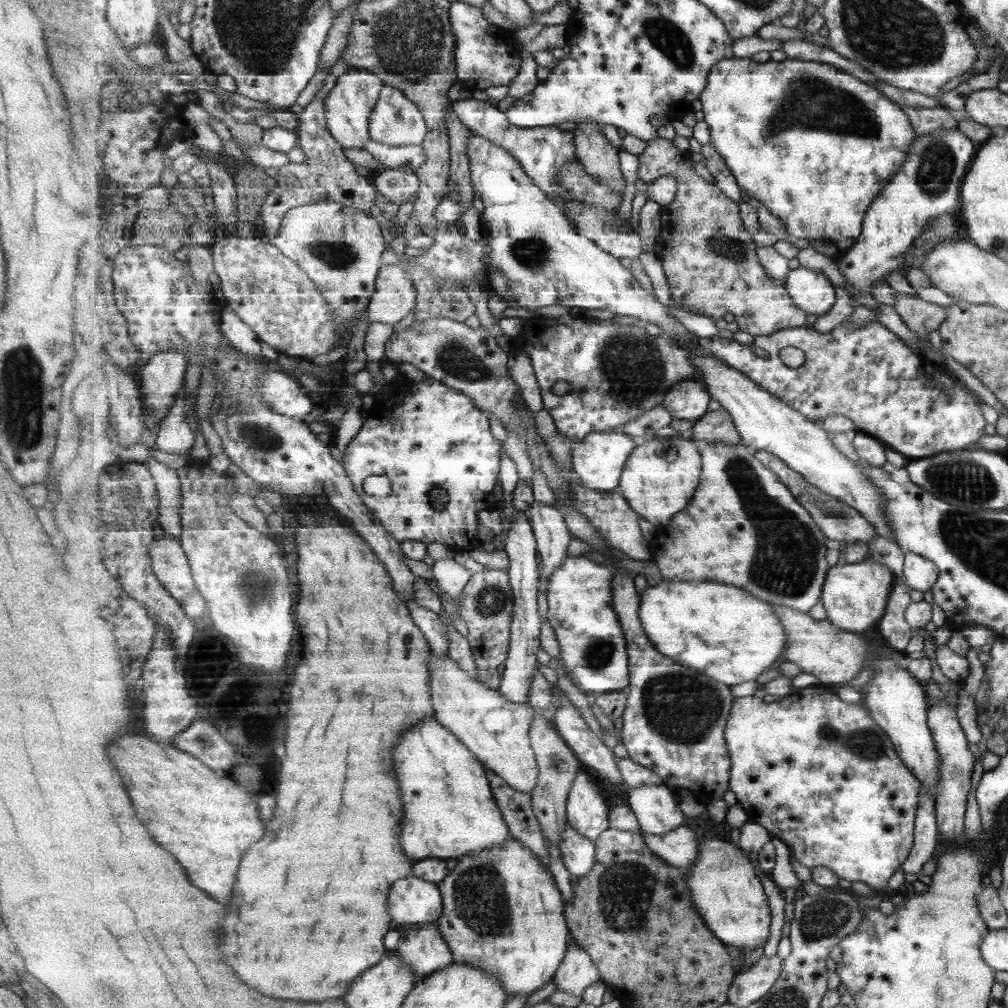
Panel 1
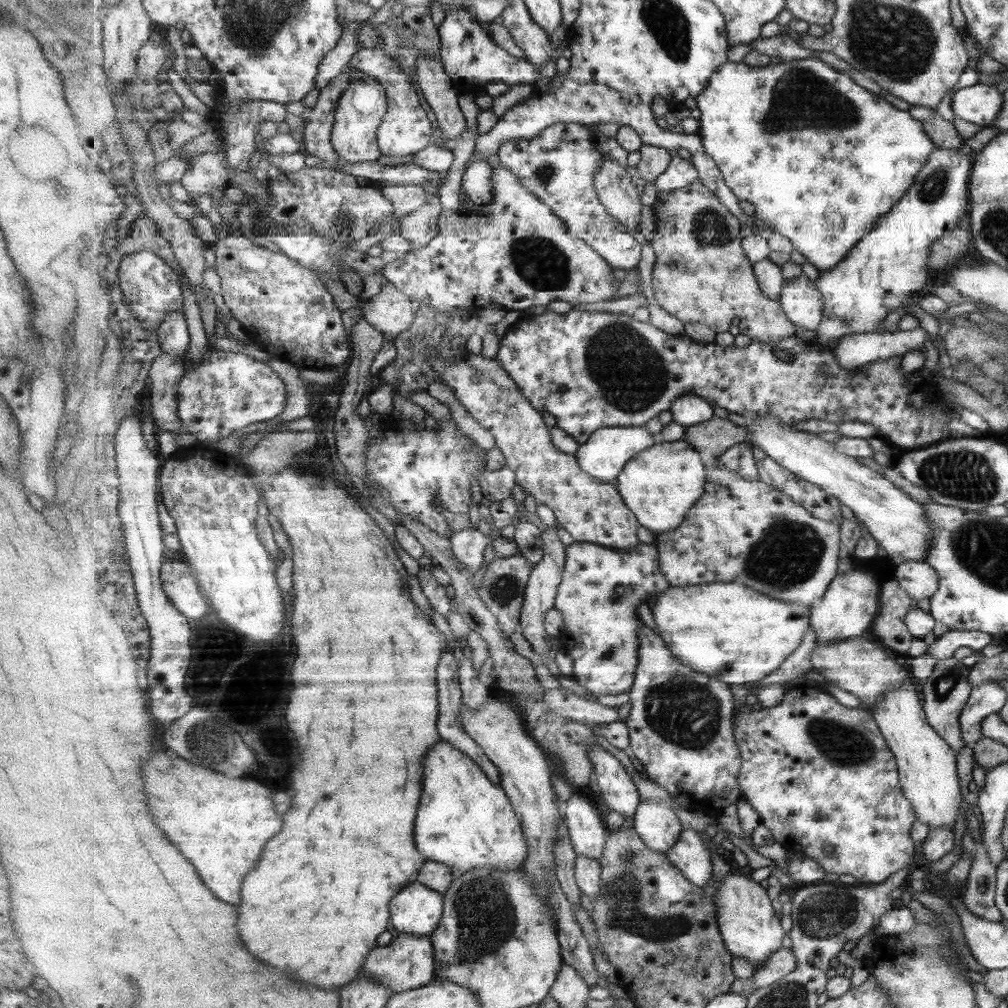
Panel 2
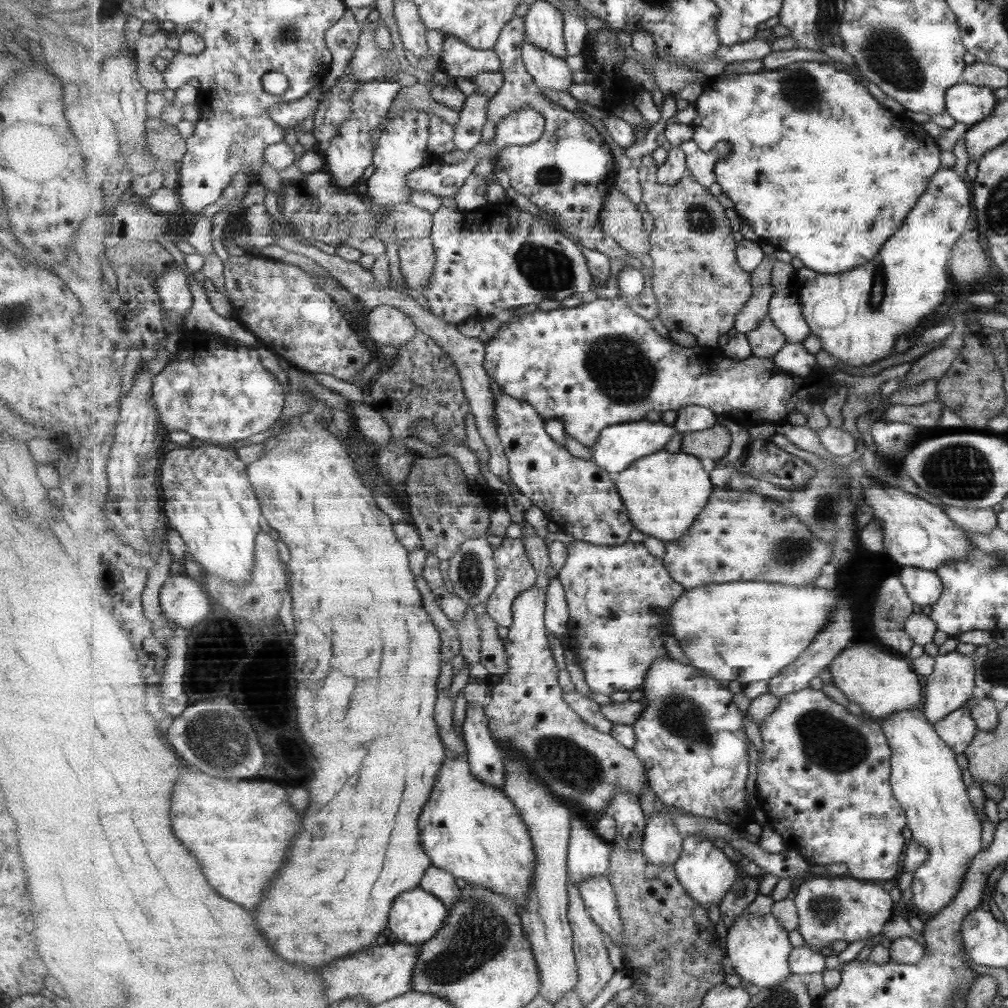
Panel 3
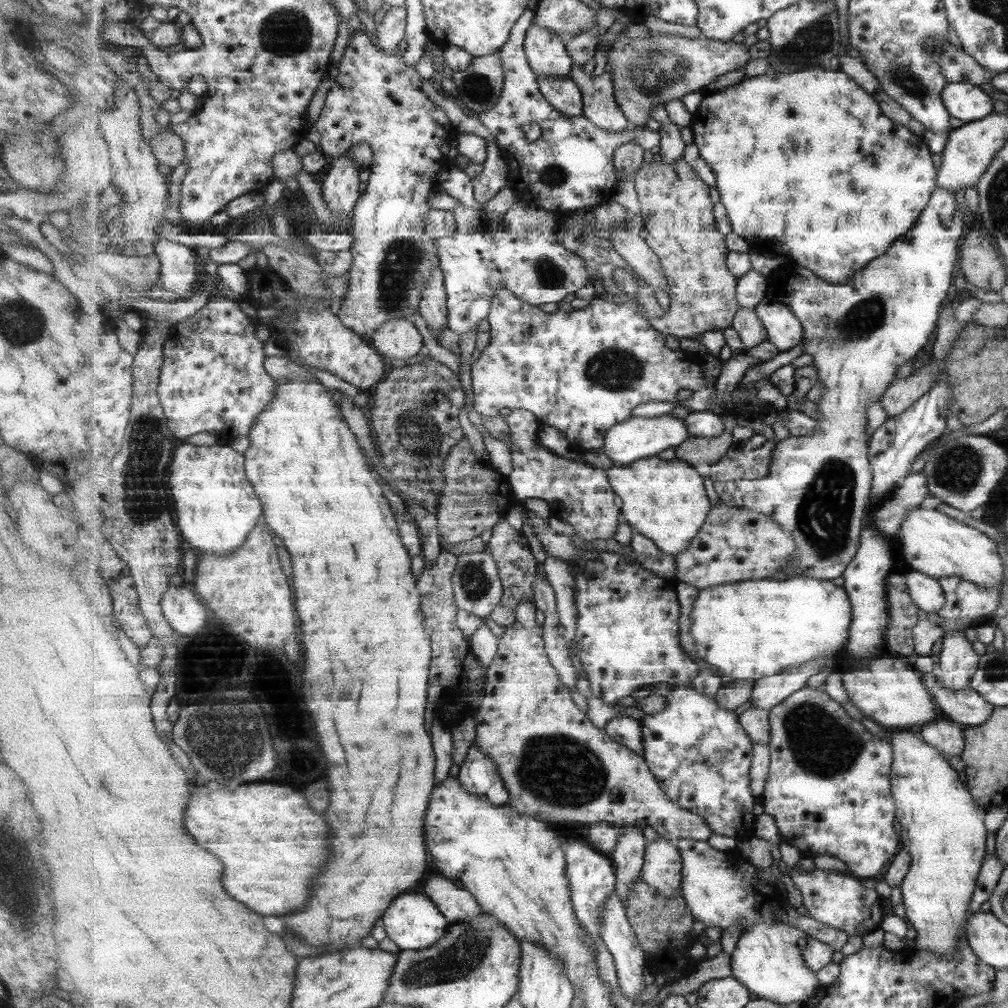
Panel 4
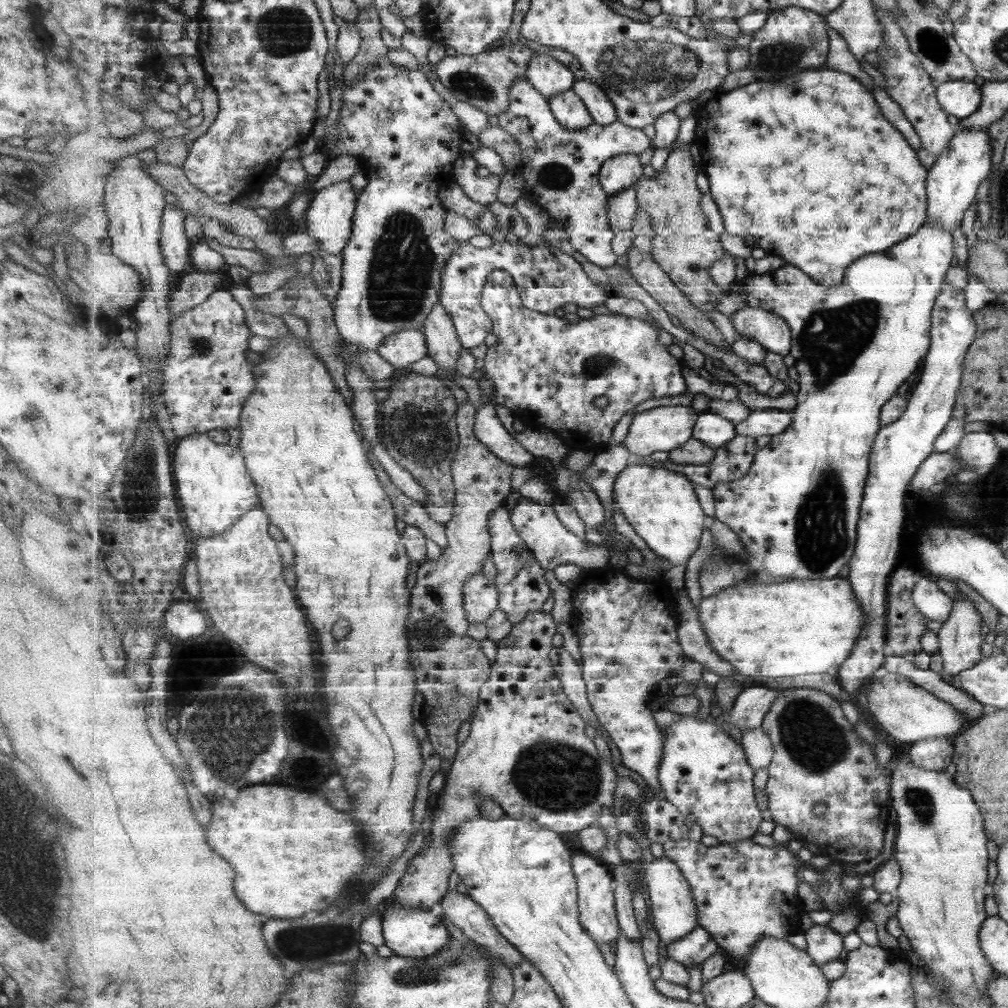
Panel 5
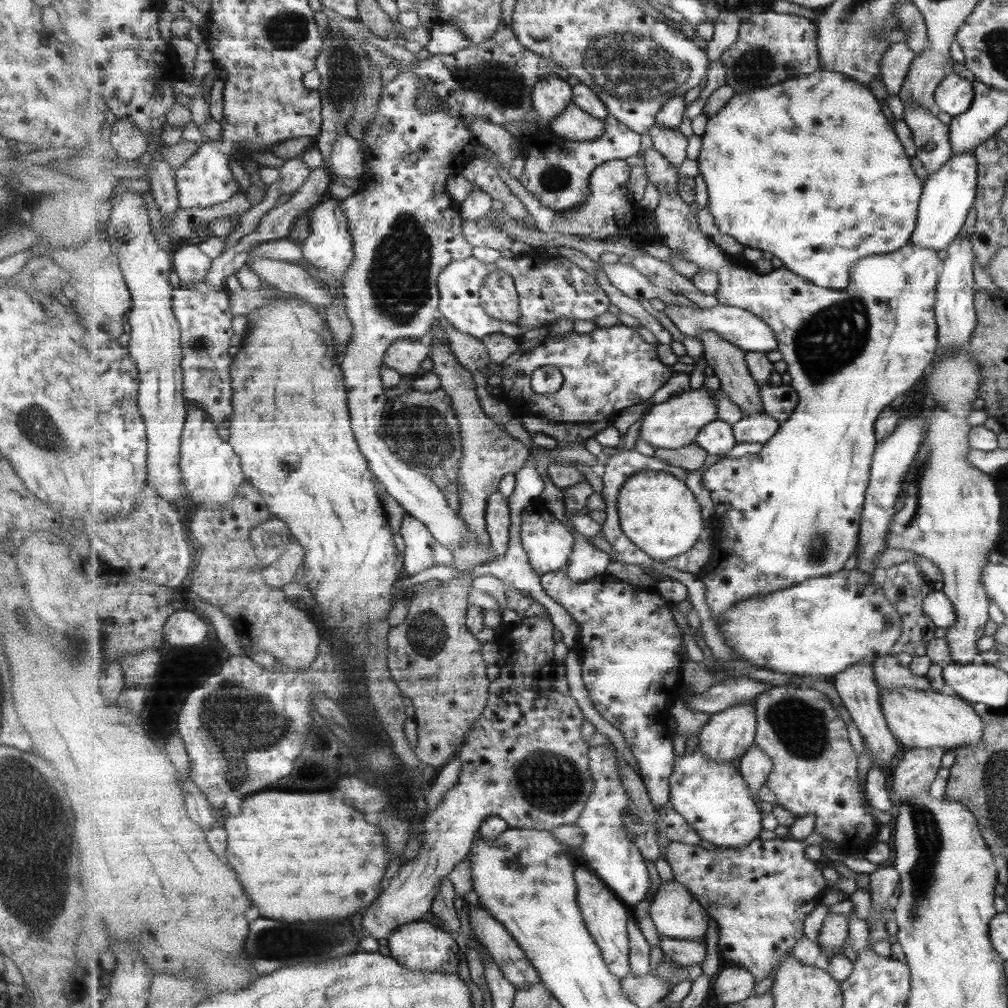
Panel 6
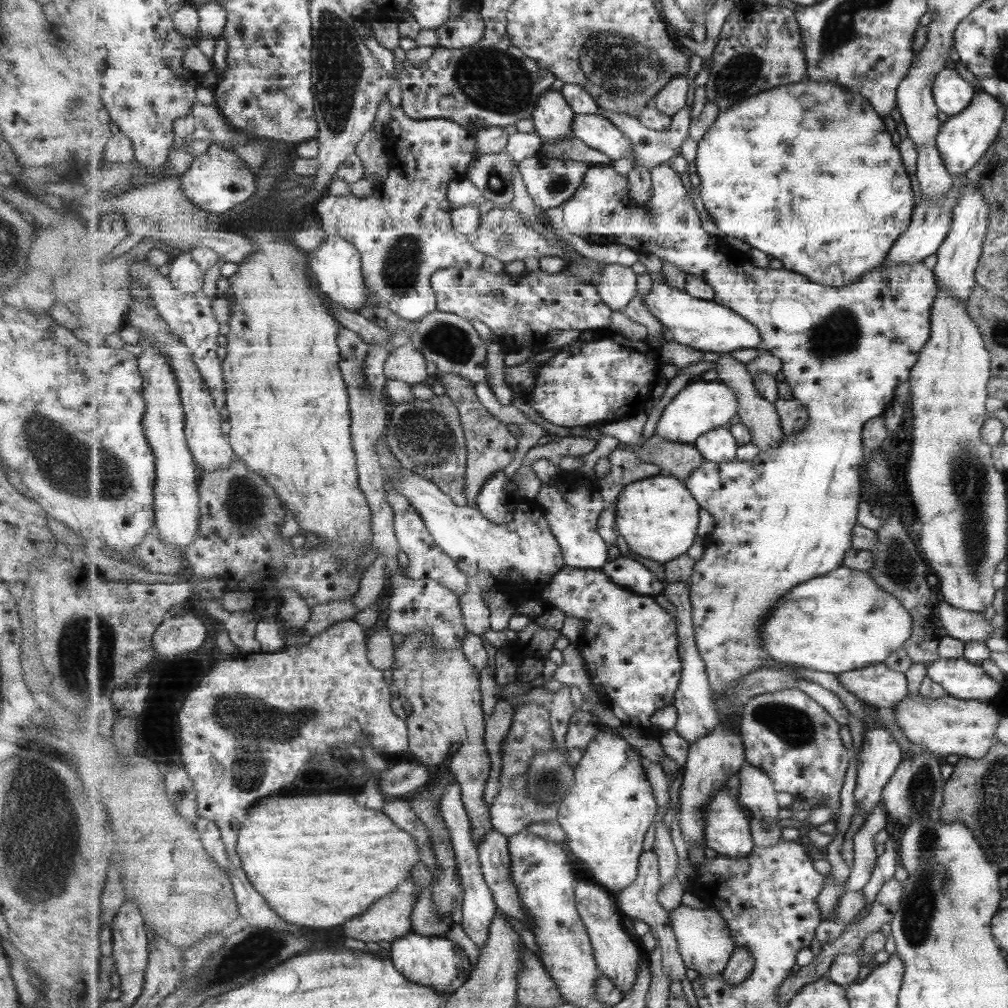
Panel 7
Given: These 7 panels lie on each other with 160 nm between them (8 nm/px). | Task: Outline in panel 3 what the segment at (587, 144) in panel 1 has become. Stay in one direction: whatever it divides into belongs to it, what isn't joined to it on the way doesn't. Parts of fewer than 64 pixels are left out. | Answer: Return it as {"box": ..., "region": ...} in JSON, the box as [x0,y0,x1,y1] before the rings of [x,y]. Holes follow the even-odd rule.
{"box":[600,186,650,257],"region":[[[616,186],[605,199],[600,214],[604,231],[612,236],[633,257],[650,254],[650,234],[643,226],[643,214]]]}

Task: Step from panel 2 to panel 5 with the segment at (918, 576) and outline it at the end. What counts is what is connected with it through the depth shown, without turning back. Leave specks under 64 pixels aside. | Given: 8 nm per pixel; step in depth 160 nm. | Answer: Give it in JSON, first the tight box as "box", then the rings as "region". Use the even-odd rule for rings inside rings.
{"box":[912,575,952,623],"region":[[[923,575],[912,591],[912,601],[922,616],[933,622],[945,623],[952,609],[952,600],[934,583]]]}

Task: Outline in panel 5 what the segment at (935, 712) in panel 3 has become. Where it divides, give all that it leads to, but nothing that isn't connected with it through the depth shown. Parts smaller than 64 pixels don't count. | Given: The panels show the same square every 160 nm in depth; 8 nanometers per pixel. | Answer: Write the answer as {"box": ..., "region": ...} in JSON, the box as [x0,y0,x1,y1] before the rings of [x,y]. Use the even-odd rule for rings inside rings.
{"box":[936,595,982,677],"region":[[[957,595],[952,600],[949,617],[936,635],[938,638],[938,653],[942,658],[942,669],[951,677],[955,677],[957,673],[967,670],[975,663],[980,662],[982,653],[982,650],[979,650],[979,646],[982,646],[981,616],[973,608],[973,603],[964,595]]]}

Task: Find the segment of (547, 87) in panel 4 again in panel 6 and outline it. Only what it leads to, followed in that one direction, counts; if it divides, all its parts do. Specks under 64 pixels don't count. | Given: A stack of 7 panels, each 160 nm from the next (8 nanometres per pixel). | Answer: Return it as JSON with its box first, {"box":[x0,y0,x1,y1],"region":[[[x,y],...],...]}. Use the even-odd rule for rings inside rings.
{"box":[551,102,607,143],"region":[[[572,102],[561,116],[551,122],[551,129],[561,139],[591,143],[603,137],[607,127],[605,120],[594,117]]]}

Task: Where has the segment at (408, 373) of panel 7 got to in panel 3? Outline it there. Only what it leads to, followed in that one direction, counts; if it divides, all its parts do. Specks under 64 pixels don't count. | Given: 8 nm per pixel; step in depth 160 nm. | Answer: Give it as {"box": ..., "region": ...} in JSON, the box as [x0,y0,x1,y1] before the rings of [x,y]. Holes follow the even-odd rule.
{"box":[367,305,419,350],"region":[[[381,305],[367,314],[368,331],[376,346],[389,346],[399,350],[417,337],[419,328],[415,321],[401,309]]]}

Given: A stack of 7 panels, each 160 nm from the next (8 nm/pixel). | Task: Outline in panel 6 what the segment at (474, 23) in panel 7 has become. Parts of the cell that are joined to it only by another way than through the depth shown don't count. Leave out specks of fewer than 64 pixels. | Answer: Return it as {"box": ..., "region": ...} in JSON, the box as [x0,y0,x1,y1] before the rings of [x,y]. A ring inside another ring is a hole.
{"box":[424,23,472,55],"region":[[[439,23],[431,29],[430,41],[424,46],[431,55],[457,54],[472,45],[472,40],[458,26]]]}

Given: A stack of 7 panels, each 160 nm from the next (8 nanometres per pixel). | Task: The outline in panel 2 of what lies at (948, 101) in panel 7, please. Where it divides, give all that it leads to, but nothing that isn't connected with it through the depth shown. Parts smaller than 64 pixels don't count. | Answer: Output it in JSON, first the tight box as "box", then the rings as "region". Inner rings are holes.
{"box":[950,82,1003,128],"region":[[[977,82],[957,89],[951,97],[950,108],[957,118],[983,128],[989,126],[999,114],[1001,103],[1003,94],[995,86]]]}

